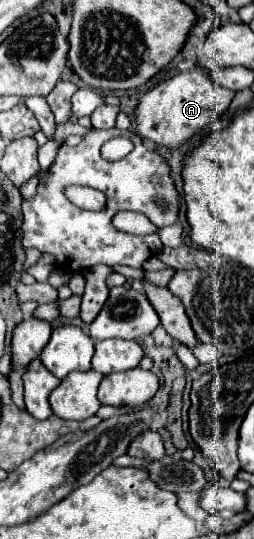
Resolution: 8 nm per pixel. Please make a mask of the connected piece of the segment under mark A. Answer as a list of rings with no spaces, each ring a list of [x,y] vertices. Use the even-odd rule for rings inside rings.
[[[189,71],[189,73],[179,73],[147,93],[143,93],[137,101],[135,107],[135,121],[137,121],[137,133],[141,137],[165,145],[165,147],[177,147],[181,141],[191,139],[193,135],[207,133],[213,123],[215,123],[215,113],[213,111],[227,111],[231,105],[231,99],[235,97],[233,91],[217,87],[209,73],[205,71]]]

